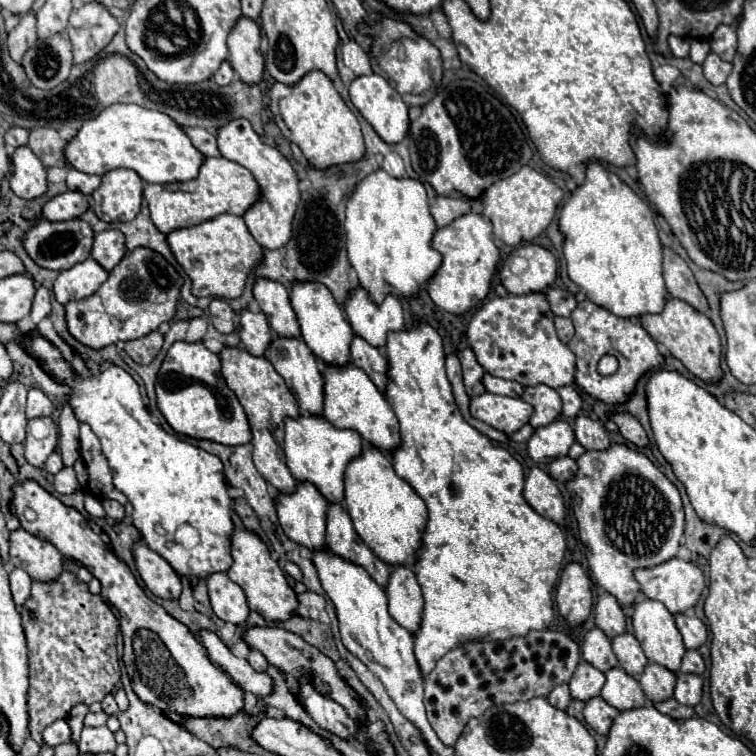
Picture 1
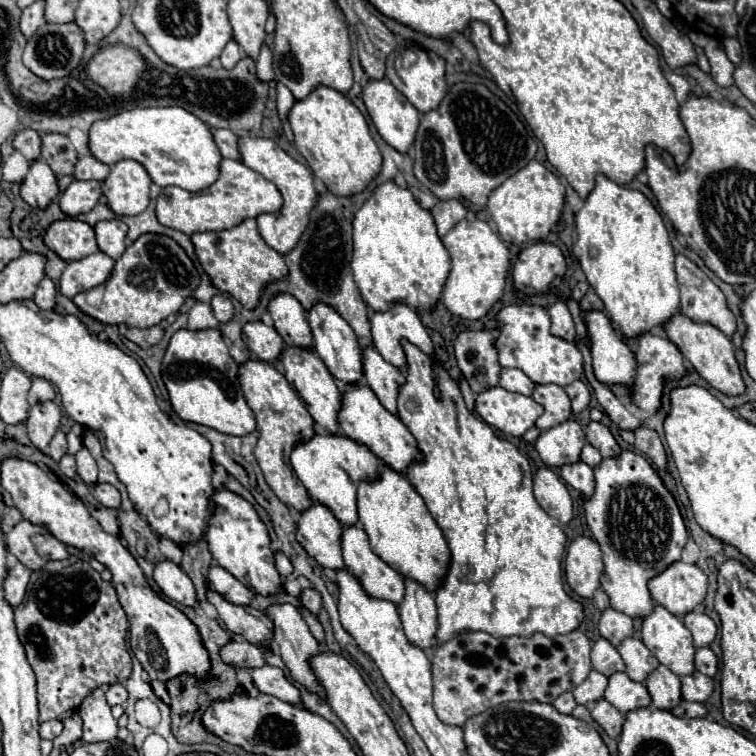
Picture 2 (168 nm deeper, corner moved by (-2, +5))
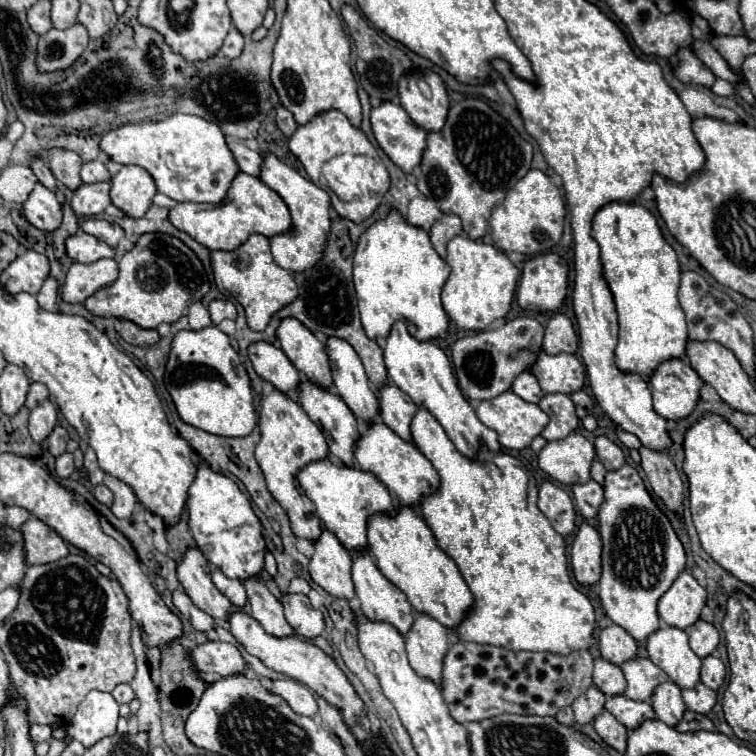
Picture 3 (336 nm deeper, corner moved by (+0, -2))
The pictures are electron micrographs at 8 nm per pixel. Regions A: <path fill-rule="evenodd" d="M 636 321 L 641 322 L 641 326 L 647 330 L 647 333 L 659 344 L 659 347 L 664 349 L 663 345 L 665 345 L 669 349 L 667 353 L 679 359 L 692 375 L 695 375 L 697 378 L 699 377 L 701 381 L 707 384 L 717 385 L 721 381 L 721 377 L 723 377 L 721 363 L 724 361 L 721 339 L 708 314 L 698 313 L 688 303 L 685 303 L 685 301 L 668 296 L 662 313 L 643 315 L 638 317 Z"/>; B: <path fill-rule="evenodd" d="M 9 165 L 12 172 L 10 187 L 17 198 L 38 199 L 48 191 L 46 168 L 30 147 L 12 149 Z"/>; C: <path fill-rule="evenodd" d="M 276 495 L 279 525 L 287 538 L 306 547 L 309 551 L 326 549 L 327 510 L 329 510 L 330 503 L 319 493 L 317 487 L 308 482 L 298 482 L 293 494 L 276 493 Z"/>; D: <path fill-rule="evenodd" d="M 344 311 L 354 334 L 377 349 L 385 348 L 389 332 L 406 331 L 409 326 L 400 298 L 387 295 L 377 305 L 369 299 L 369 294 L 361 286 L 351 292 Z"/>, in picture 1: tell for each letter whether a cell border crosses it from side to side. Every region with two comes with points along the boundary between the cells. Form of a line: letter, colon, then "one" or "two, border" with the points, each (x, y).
A: one
B: one
C: one
D: one

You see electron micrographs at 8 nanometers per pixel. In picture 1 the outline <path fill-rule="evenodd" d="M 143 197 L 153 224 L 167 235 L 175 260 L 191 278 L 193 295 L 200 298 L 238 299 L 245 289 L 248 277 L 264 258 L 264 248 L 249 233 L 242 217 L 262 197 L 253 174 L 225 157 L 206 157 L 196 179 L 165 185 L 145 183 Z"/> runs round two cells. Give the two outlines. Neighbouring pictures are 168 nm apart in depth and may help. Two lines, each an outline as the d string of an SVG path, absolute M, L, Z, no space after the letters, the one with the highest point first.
M221 156L206 157L199 175L192 181L165 185L145 183L143 197L153 224L161 233L167 235L176 229L193 227L219 215L243 216L262 196L253 174L245 167Z
M233 214L219 215L193 227L176 229L167 234L167 242L175 260L191 278L193 295L200 298L238 299L248 277L264 258L264 248L249 233L243 217Z

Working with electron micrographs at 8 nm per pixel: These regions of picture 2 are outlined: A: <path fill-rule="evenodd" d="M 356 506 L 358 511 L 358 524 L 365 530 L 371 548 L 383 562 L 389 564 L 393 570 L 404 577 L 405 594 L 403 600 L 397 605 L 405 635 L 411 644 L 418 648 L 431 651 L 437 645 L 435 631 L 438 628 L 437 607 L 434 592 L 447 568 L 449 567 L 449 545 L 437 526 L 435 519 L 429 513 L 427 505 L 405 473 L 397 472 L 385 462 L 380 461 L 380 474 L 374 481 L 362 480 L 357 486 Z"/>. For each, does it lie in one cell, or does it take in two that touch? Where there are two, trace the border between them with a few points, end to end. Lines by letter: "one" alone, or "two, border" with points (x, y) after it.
A: two, border (404, 577), (408, 576), (422, 583), (433, 593)

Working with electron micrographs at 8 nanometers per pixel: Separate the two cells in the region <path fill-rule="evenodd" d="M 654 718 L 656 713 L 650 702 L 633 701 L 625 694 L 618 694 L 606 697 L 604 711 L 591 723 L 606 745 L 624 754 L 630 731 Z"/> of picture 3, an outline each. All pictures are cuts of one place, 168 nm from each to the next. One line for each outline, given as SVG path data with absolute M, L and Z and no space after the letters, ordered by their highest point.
M625 694L616 697L606 697L604 710L609 711L619 723L633 731L642 725L642 722L656 718L656 713L650 702L633 701Z
M602 711L597 718L594 719L592 726L597 731L597 735L613 749L619 751L619 753L626 753L627 741L630 730L622 725L609 713L609 711Z

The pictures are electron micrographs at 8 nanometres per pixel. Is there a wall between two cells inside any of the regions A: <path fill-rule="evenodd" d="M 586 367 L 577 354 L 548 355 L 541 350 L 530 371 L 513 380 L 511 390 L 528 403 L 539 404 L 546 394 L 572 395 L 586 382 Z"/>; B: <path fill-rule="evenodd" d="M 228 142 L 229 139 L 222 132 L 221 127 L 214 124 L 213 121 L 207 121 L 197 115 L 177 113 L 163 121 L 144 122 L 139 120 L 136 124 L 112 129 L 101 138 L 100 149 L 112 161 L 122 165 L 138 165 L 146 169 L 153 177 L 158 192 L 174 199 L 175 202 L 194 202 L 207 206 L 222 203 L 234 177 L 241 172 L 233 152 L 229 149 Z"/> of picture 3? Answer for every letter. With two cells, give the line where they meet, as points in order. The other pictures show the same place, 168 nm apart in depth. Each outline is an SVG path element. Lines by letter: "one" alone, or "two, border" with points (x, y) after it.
A: two, border (529, 371), (538, 380), (540, 388), (546, 393)
B: one

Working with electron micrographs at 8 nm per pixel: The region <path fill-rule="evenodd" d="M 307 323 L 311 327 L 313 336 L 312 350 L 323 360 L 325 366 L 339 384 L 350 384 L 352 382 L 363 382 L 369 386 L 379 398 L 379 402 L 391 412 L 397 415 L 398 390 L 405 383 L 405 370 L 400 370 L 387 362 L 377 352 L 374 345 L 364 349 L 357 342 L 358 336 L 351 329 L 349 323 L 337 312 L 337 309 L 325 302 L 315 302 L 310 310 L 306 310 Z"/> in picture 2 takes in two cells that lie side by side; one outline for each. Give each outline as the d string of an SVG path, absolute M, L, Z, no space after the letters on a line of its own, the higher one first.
M315 302L310 310L306 310L307 323L313 336L312 350L323 360L325 366L339 384L363 382L362 349L358 336L349 323L337 312L337 309L325 302Z
M374 345L362 349L363 384L369 386L379 402L397 415L398 390L405 383L405 370L387 362Z

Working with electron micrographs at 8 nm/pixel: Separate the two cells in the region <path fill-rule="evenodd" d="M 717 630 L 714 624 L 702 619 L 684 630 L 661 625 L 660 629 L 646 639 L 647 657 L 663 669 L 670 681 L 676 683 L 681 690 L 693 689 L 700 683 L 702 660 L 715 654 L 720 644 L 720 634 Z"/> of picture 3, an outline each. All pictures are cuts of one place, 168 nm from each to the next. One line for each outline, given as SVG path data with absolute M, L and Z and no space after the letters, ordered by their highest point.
M699 619L687 629L684 629L688 635L689 645L702 660L709 655L715 654L717 646L720 644L720 634L714 627L714 624Z
M661 625L645 643L647 657L681 690L693 689L700 683L702 659L691 650L685 630Z

